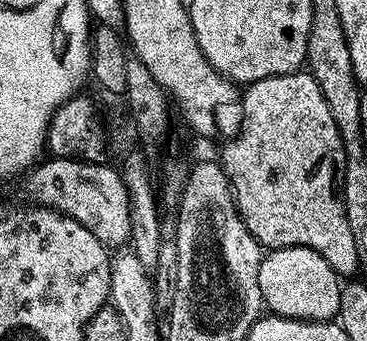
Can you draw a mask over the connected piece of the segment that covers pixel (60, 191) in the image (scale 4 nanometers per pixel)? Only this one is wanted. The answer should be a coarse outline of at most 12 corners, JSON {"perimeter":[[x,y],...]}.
{"perimeter":[[56,157],[25,175],[38,208],[84,224],[107,248],[130,242],[121,173]]}

